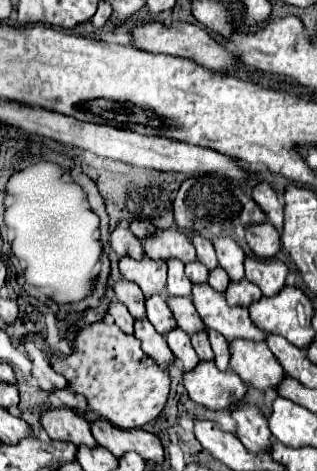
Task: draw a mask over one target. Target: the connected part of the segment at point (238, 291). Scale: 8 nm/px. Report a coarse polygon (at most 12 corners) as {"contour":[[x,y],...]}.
{"contour":[[248,279],[230,283],[228,305],[248,307],[262,291]]}

